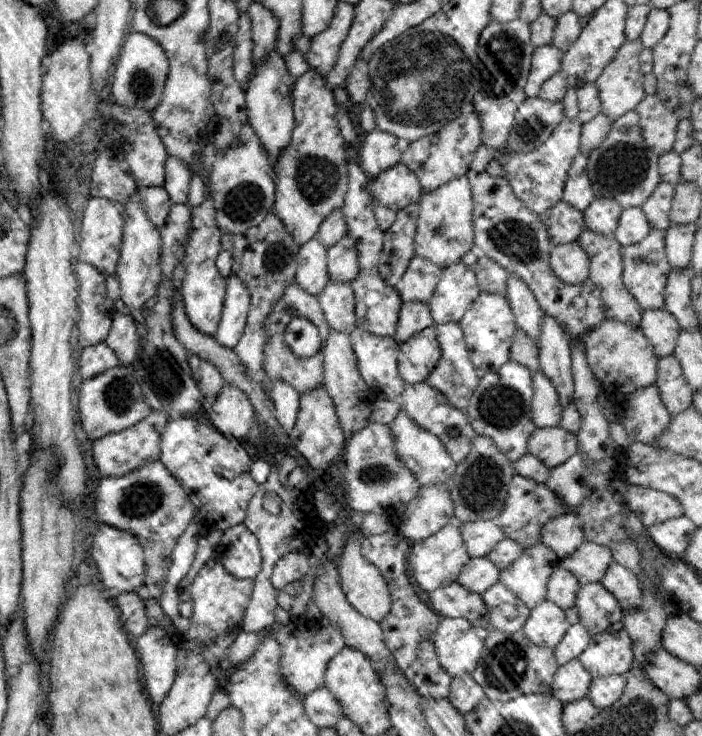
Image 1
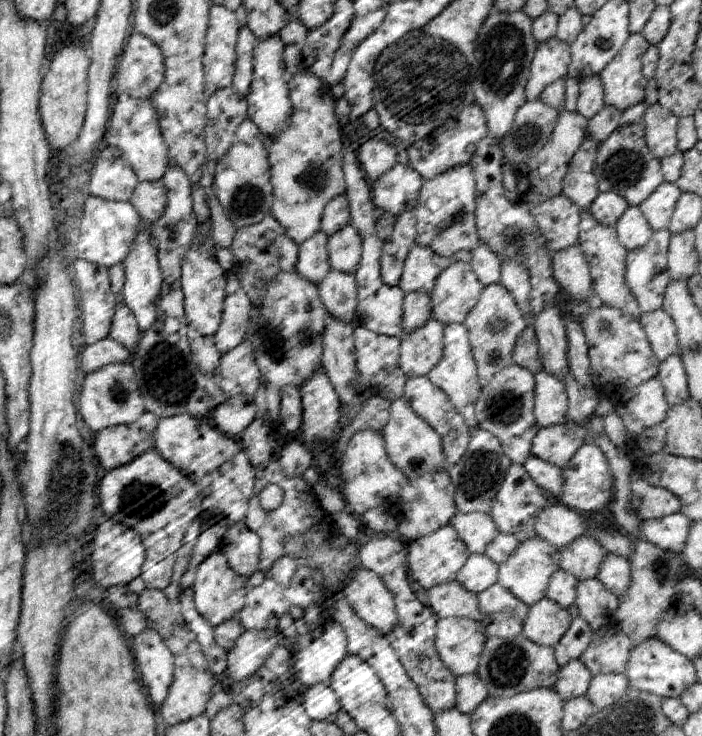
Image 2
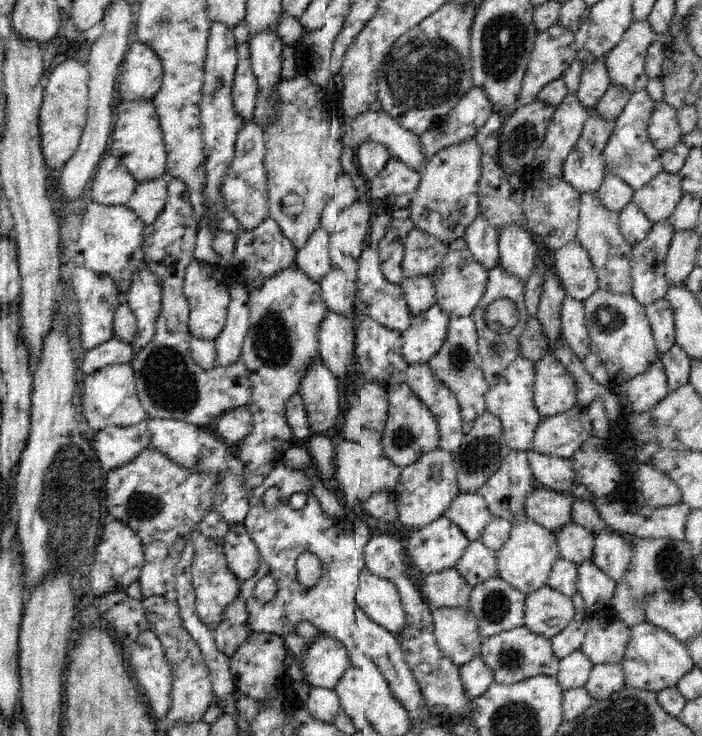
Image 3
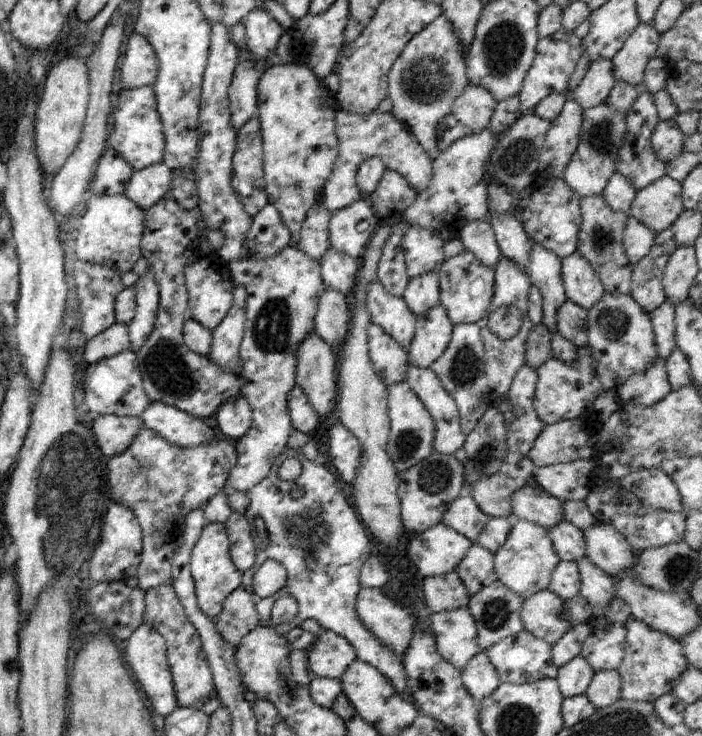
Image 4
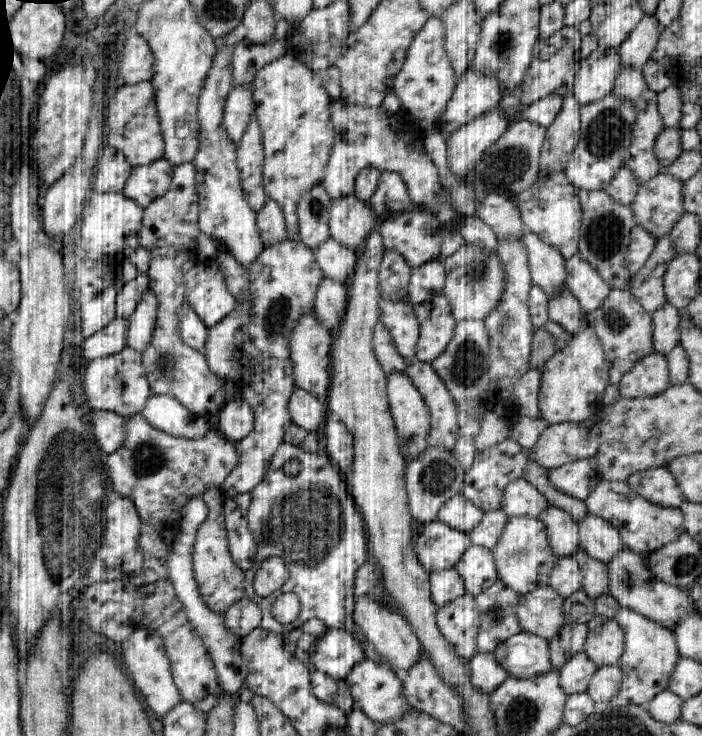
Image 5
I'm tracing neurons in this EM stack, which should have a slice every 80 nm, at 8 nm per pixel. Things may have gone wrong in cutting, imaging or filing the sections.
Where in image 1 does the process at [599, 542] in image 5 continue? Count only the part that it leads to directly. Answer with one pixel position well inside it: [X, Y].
[627, 589]

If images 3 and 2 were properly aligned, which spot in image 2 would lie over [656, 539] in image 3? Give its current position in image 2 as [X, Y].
[656, 547]

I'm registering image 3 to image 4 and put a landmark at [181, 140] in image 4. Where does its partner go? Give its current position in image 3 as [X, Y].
[181, 148]

